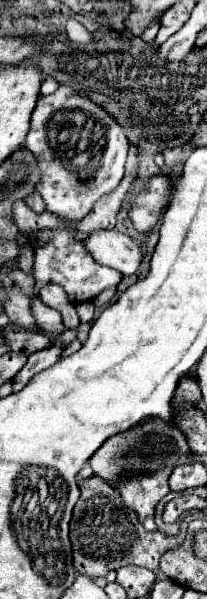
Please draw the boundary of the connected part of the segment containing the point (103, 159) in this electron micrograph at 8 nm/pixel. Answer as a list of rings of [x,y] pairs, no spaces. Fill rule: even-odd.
[[[63,85],[37,101],[25,147],[39,163],[41,177],[35,189],[43,197],[47,211],[75,223],[93,209],[101,195],[111,193],[121,183],[129,141],[111,115]]]

